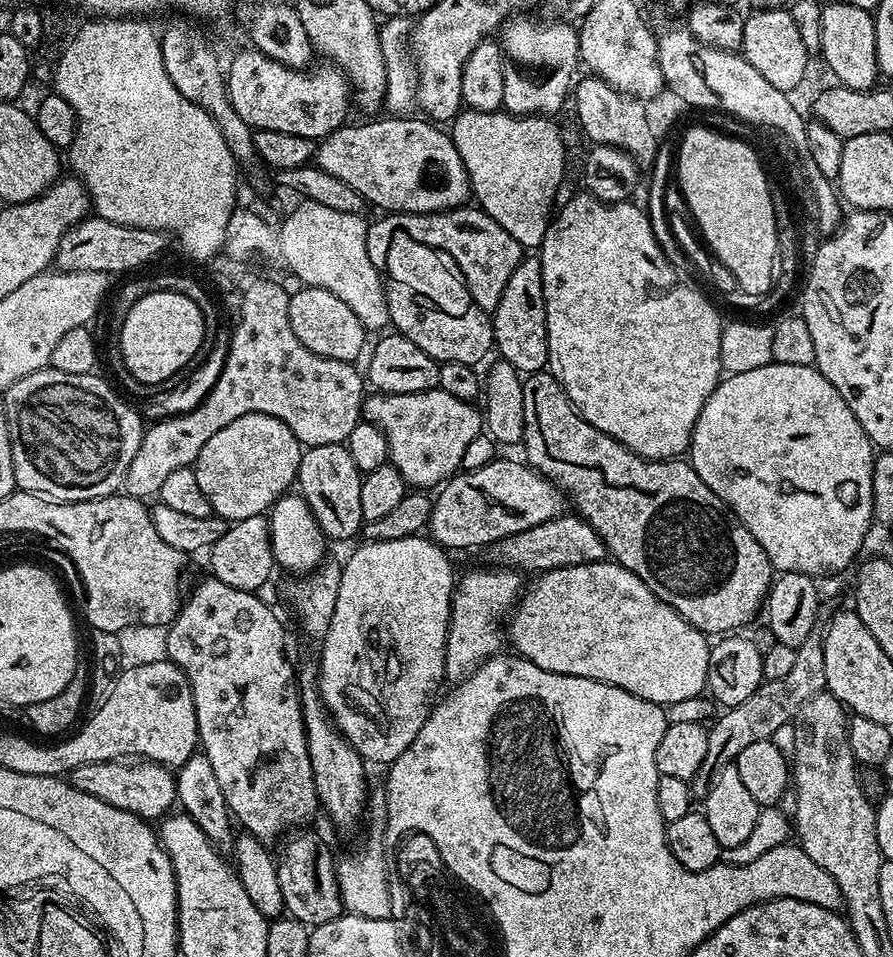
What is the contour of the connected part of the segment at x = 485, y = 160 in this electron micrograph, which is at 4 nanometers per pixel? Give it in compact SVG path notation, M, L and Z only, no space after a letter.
M468 108L461 111L450 126L450 135L466 166L469 187L477 205L526 250L537 249L544 240L551 224L552 204L564 178L566 148L553 122L549 117L513 116L503 110L482 112Z

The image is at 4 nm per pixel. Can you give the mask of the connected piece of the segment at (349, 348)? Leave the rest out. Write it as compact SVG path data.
M304 286L297 293L289 295L288 313L290 326L298 342L302 342L306 350L331 360L359 361L360 351L364 348L366 330L362 322L358 322L358 314L354 314L354 310L350 310L350 306L342 302L342 298L330 294L330 290Z

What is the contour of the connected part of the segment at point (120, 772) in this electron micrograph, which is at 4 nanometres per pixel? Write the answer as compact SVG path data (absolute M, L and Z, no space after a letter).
M98 762L78 766L70 774L71 783L78 790L130 814L140 816L149 822L156 822L169 811L171 804L177 803L176 777L173 769L163 764L151 762Z

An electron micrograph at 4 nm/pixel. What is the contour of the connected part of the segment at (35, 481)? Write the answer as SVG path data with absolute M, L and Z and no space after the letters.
M49 366L3 389L2 396L4 396L4 400L2 400L2 407L6 410L14 478L16 479L16 488L19 491L33 492L36 496L42 496L57 502L82 502L83 500L97 500L103 496L114 496L123 489L126 470L130 470L130 462L134 462L134 454L138 454L146 424L131 403L127 404L102 377L96 375L92 372L86 374L62 374L62 370Z

